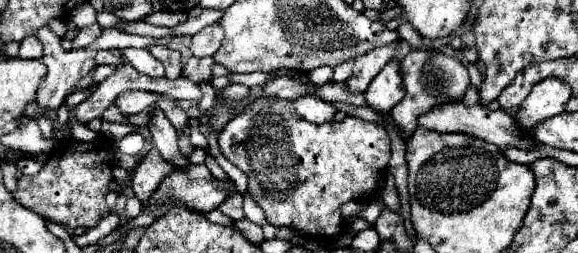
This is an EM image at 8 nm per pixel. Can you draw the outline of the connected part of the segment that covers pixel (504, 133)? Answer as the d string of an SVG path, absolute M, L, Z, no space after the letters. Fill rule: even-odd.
M447 101L447 103L433 107L429 113L417 117L417 125L427 131L437 131L437 133L467 133L467 135L473 135L473 137L483 139L487 143L493 143L497 147L515 145L515 147L531 149L537 145L537 143L529 143L529 139L517 139L517 135L513 135L513 119L503 109L489 111L483 105L467 107L463 101Z

